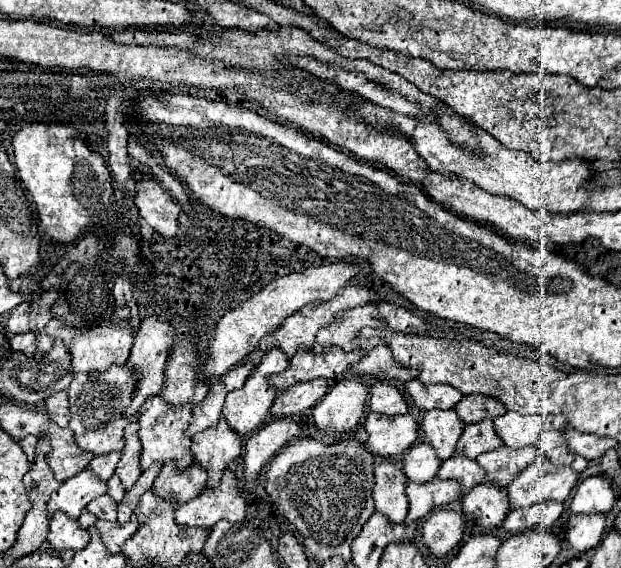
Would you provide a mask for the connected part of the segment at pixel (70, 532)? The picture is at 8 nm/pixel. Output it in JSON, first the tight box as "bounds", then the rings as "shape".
{"bounds":[48,511,90,551],"shape":[[[62,511],[54,513],[50,523],[50,533],[48,533],[48,543],[52,549],[80,551],[80,547],[86,547],[88,541],[90,541],[90,533],[78,525],[78,519],[70,519]]]}

